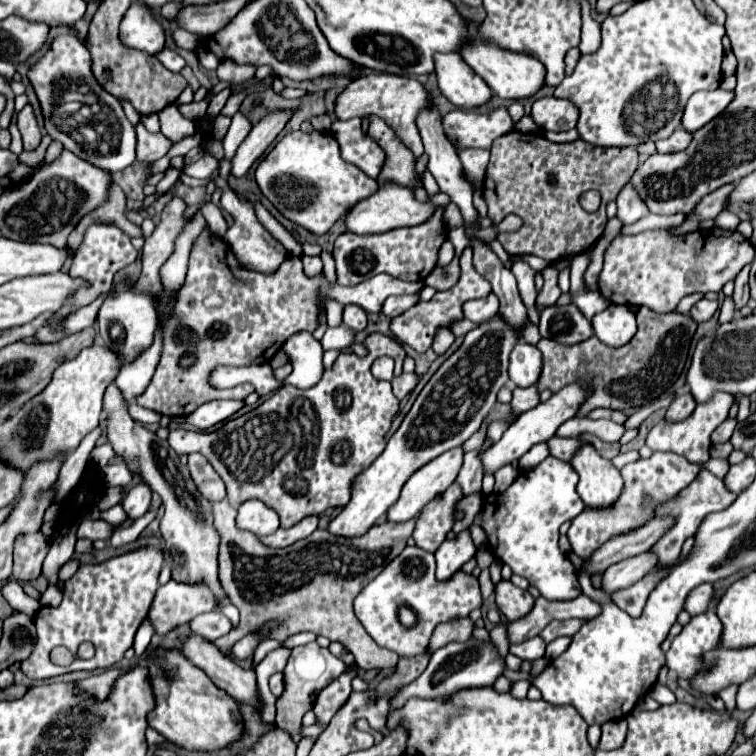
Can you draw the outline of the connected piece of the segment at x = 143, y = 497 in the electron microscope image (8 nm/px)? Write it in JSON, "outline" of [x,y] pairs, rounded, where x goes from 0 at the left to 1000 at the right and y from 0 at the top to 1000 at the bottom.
{"outline":[[[187,638],[184,643],[173,646],[173,651],[163,659],[163,672],[165,672],[165,677],[171,680],[173,688],[189,683],[189,680],[197,675],[200,653],[202,653],[200,646],[197,646],[192,638]]]}

